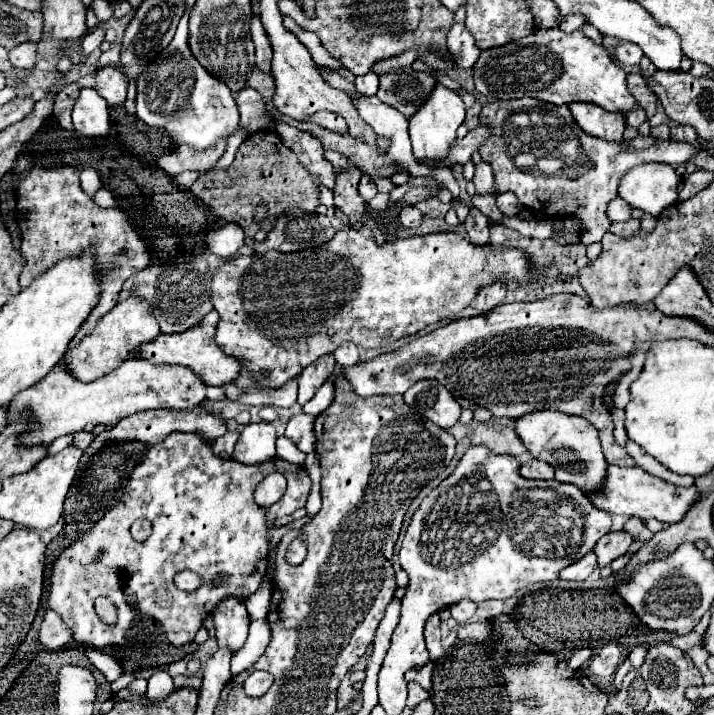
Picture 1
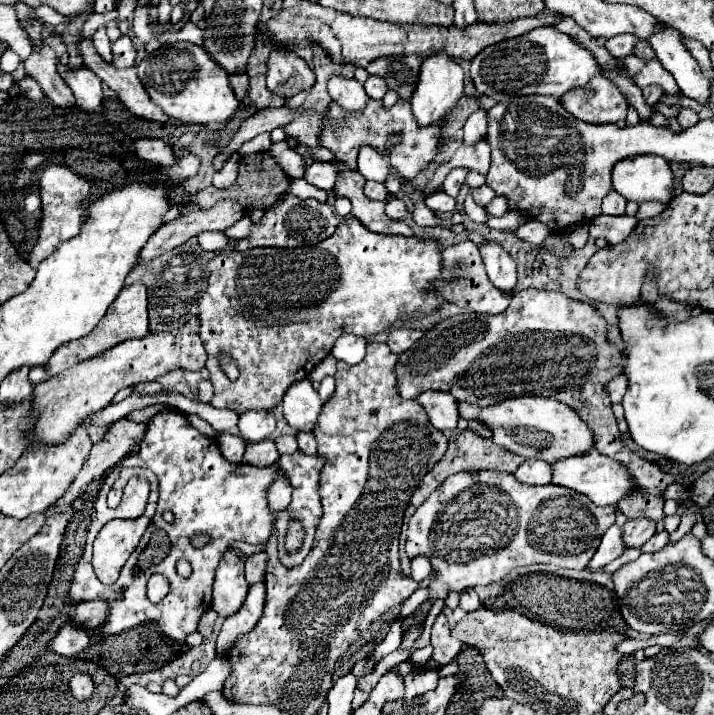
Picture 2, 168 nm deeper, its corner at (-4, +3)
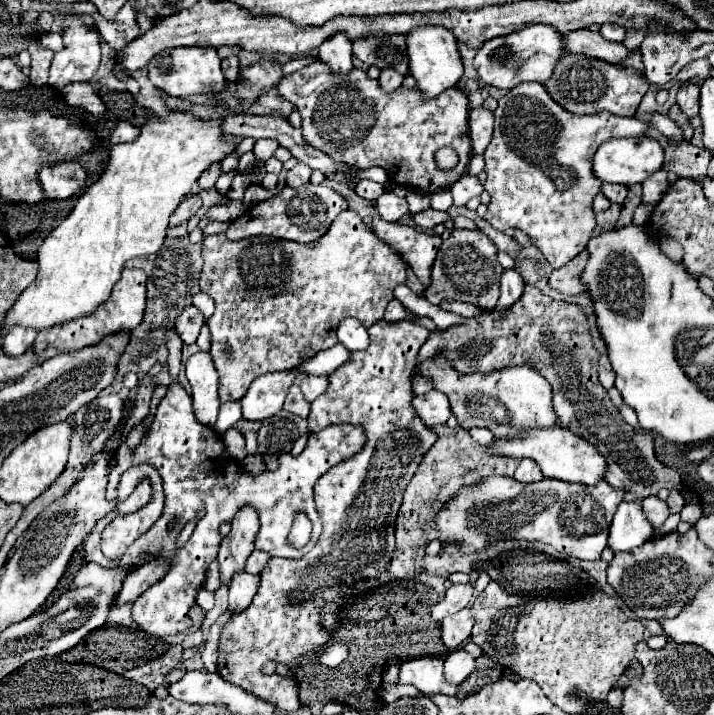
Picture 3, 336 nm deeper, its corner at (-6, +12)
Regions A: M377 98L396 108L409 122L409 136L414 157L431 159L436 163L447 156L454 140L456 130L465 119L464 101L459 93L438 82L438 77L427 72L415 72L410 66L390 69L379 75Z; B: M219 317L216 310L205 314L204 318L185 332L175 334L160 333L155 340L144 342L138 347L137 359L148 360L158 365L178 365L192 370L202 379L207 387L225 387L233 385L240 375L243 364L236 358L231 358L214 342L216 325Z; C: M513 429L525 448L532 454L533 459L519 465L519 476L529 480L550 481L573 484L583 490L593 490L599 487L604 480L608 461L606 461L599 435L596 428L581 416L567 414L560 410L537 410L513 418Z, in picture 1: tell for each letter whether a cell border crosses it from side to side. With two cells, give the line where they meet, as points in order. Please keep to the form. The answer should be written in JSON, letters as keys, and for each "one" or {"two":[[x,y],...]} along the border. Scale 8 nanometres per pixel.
{"A":{"two":[[438,82],[424,101],[409,119]]},"B":"one","C":{"two":[[533,459],[541,459],[549,463],[553,468],[553,478]]}}

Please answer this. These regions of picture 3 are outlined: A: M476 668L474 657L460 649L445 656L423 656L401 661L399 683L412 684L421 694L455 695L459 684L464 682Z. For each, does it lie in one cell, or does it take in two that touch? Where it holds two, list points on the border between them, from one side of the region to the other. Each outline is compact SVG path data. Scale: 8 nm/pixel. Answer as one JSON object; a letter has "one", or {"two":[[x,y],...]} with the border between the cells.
{"A":{"two":[[444,656],[444,676],[449,682],[458,685]]}}

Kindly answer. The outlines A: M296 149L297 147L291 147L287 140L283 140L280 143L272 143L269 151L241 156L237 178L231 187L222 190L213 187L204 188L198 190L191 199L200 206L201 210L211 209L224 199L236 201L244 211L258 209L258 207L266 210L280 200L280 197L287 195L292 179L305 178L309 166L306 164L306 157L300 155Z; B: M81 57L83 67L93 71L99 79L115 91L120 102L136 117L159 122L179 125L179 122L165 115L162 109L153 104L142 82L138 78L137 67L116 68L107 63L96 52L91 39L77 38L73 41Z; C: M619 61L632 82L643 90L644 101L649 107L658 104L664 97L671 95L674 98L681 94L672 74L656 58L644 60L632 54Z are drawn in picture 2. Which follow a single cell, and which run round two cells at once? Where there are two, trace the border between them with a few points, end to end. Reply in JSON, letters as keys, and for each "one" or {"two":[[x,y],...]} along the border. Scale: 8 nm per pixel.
{"A":{"two":[[269,151],[271,156],[291,179]]},"B":"one","C":{"two":[[643,90],[650,84],[656,84],[665,96]]}}

